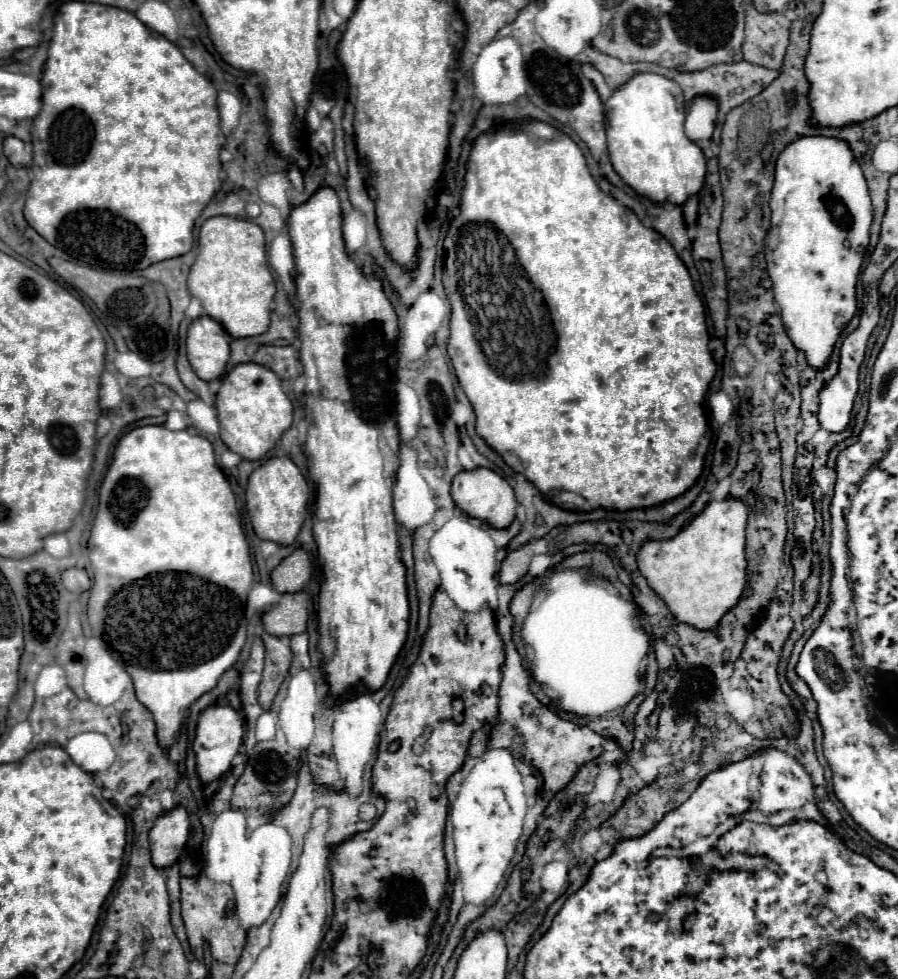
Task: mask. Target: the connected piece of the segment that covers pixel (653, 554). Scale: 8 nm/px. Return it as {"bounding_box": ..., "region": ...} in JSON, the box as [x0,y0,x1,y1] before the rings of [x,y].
{"bounding_box":[636,498,748,630],"region":[[[726,498],[722,502],[710,502],[700,516],[696,516],[676,538],[662,542],[646,542],[636,560],[640,574],[648,580],[648,586],[666,602],[668,610],[678,622],[684,622],[696,630],[716,630],[722,616],[730,612],[744,594],[746,588],[746,518],[748,510],[740,500]]]}

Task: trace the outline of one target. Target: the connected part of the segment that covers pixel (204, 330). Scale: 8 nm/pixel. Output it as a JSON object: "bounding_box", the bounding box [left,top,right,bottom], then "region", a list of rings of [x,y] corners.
{"bounding_box":[186,316,230,380],"region":[[[200,316],[188,326],[186,352],[192,370],[202,380],[220,378],[230,358],[230,336],[210,316]]]}

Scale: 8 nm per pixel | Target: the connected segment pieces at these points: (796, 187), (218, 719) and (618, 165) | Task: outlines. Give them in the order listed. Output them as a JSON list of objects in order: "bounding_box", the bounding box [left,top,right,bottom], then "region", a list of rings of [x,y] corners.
[{"bounding_box":[764,136,872,368],"region":[[[804,136],[788,144],[776,160],[776,180],[770,198],[772,226],[764,240],[768,274],[774,300],[780,306],[782,322],[796,350],[804,354],[812,368],[824,368],[840,332],[856,314],[856,280],[870,240],[872,204],[860,164],[846,142],[822,136]]]},{"bounding_box":[192,704,244,782],"region":[[[214,704],[214,706],[206,708],[204,712],[200,712],[192,748],[196,752],[196,768],[198,768],[202,782],[212,782],[230,768],[232,758],[238,754],[242,738],[244,738],[244,718],[230,704],[226,704],[226,706]]]},{"bounding_box":[606,72,706,204],"region":[[[640,72],[632,76],[622,88],[618,88],[610,100],[606,102],[606,114],[608,114],[608,152],[612,166],[616,174],[640,196],[648,200],[656,200],[656,204],[684,204],[690,196],[696,196],[700,188],[704,186],[706,176],[706,160],[702,150],[688,140],[684,134],[684,118],[686,108],[680,100],[680,86],[674,80],[668,80],[664,76],[652,74],[652,72]]]}]

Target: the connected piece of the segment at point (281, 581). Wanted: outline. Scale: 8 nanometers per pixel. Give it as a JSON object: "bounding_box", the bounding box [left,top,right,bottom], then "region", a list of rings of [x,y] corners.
{"bounding_box":[272,548,310,594],"region":[[[298,548],[272,570],[272,584],[280,594],[298,592],[308,584],[310,574],[310,558],[302,548]]]}

